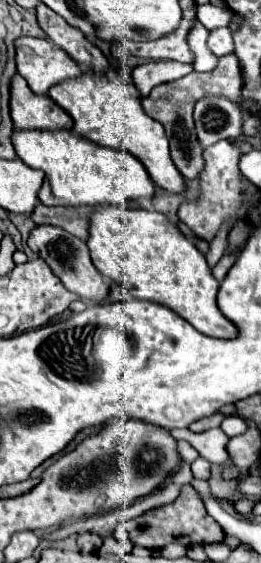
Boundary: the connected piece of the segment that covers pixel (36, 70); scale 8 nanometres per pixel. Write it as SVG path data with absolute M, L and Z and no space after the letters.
M18 38L16 64L20 76L26 78L32 92L42 96L48 94L52 86L84 72L62 48L54 48L46 38Z

